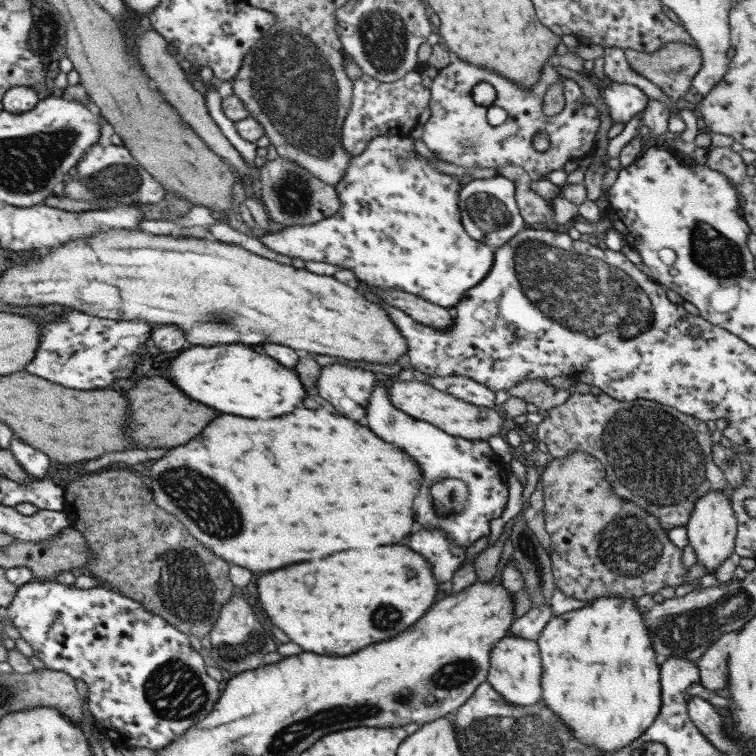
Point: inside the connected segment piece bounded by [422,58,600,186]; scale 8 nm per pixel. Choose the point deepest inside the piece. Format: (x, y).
(457, 130)

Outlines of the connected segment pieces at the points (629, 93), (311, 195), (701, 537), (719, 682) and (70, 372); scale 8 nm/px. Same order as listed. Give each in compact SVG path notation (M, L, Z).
M610 81L610 85L600 88L600 98L608 106L608 114L612 122L628 124L630 119L645 110L648 95L633 84Z
M286 158L268 160L260 168L258 184L260 184L260 192L262 192L261 202L268 217L282 224L282 228L320 223L324 218L336 214L341 208L340 197L338 197L335 187L322 182L313 173L309 173L296 162L290 162Z
M712 490L696 501L689 521L685 524L687 540L694 548L698 564L704 566L708 574L715 574L717 568L728 558L735 548L737 520L732 508L729 492Z
M738 631L726 633L714 641L697 659L699 678L706 690L723 693L727 688L728 655L736 649Z
M66 307L57 319L42 326L36 356L23 370L76 390L108 388L116 378L130 376L144 354L144 342L152 338L153 329L142 320L98 318L72 307Z

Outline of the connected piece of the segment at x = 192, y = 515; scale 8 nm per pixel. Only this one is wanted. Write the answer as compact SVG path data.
M298 408L298 410L292 410L292 414L288 412L280 418L270 418L270 420L254 420L254 418L222 414L222 416L214 418L200 432L198 438L192 438L184 446L176 446L176 448L168 450L166 456L158 458L150 466L150 490L152 490L154 502L168 514L176 516L176 520L186 526L188 533L194 538L198 538L216 556L220 556L236 566L254 570L254 572L264 572L264 570L268 572L268 570L278 570L288 564L296 564L296 562L326 558L340 550L372 548L372 546L394 544L394 542L402 540L404 536L408 536L412 532L412 524L414 524L412 500L414 500L418 486L420 486L420 470L396 446L386 444L384 440L376 438L376 434L372 434L368 428L364 428L344 416L336 416L326 410L308 410L308 408Z

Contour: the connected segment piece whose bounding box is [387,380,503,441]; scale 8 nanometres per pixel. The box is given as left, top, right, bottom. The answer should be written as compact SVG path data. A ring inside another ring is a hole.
M417 380L395 381L388 386L387 398L392 406L405 414L412 414L412 418L420 418L448 435L455 435L467 440L486 441L492 436L498 436L503 426L502 417L493 408L467 404L450 394L436 390L428 383Z

